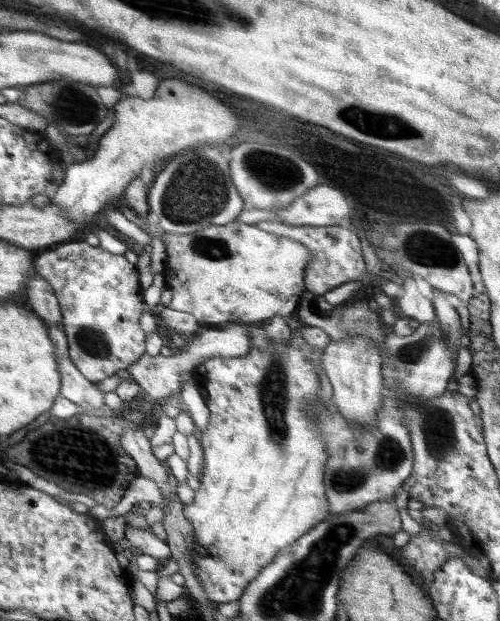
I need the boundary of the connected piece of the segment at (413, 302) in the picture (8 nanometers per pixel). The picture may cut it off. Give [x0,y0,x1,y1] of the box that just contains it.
[395,276,436,324]

